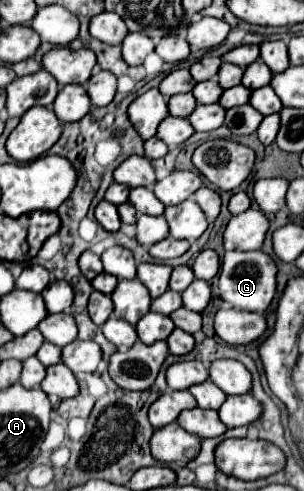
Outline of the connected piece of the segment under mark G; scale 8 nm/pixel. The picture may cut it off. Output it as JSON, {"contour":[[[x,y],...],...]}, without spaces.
{"contour":[[[226,251],[222,259],[222,267],[220,267],[218,287],[220,287],[220,297],[223,302],[218,311],[238,309],[238,311],[264,313],[276,295],[276,273],[278,273],[276,263],[264,251],[250,251],[250,253]]]}

